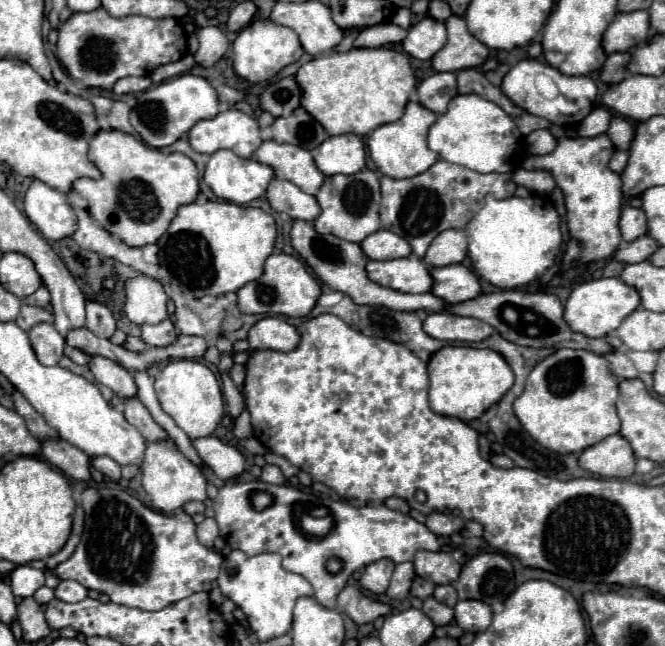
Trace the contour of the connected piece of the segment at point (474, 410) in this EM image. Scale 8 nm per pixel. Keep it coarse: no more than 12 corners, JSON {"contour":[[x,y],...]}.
{"contour":[[444,346],[428,362],[430,408],[480,418],[514,384],[498,352]]}

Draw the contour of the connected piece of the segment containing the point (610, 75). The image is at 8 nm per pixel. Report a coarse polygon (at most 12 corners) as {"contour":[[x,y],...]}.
{"contour":[[610,54],[600,80],[618,84],[626,76],[630,54]]}

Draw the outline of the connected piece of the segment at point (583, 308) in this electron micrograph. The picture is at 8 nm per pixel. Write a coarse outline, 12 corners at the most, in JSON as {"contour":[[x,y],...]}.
{"contour":[[620,278],[582,282],[564,316],[574,332],[602,338],[638,308]]}

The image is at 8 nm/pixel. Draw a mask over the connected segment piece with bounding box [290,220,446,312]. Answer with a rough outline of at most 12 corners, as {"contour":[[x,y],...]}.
{"contour":[[296,220],[292,248],[356,304],[442,312],[434,294],[404,294],[366,276],[360,244]]}

